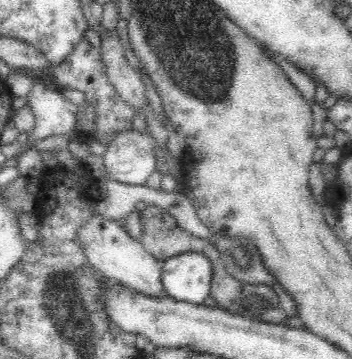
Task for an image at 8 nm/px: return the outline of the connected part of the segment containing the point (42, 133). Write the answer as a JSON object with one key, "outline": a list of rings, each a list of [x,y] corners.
{"outline":[[[34,77],[26,100],[35,115],[35,128],[30,133],[33,141],[50,135],[80,138],[76,133],[79,106],[66,99],[62,90],[52,90],[44,84],[44,80]]]}

